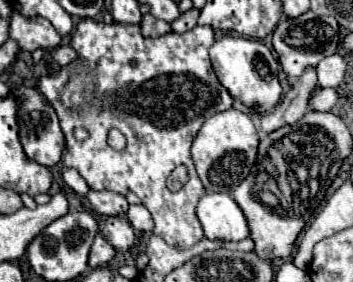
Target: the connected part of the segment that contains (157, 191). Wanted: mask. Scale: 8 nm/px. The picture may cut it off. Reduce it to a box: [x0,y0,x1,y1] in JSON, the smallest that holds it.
[38,19,234,249]

